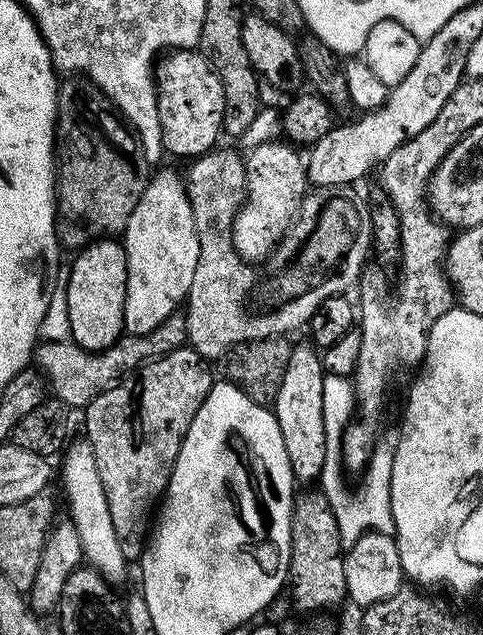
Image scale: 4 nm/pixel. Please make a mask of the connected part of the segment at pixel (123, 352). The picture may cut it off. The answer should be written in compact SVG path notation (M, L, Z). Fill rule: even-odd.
M176 314L165 318L165 322L157 326L157 330L144 336L120 336L117 342L113 342L113 346L103 352L90 352L68 341L43 342L36 347L33 360L43 379L47 381L54 399L62 400L72 410L83 410L93 402L93 398L105 394L105 390L118 384L124 376L136 371L148 360L169 354L186 344L187 321L182 315Z

